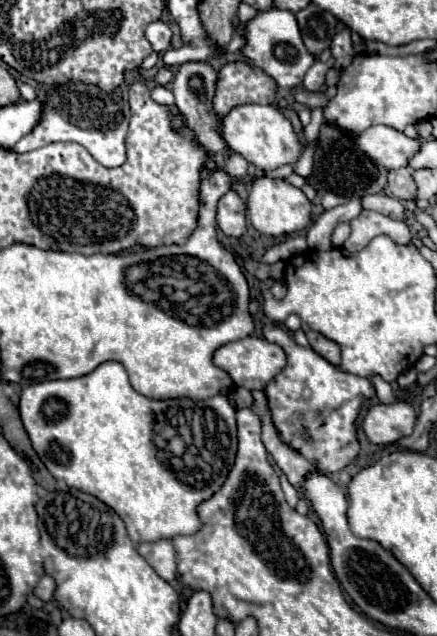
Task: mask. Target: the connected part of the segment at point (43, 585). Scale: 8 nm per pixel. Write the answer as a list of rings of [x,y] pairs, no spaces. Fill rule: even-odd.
[[[44,574],[38,582],[38,586],[34,588],[34,596],[40,598],[42,602],[48,602],[52,598],[52,594],[54,594],[54,580]]]

